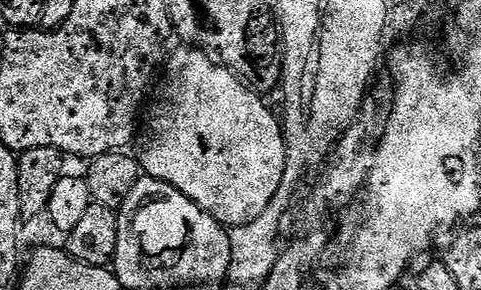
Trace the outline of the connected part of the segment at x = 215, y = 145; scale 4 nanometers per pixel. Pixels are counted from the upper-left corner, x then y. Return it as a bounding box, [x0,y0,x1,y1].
[138,46,286,228]

